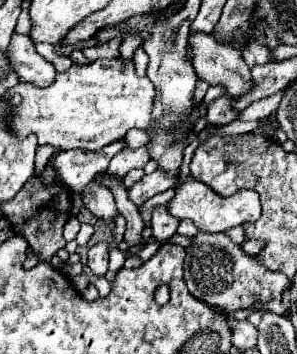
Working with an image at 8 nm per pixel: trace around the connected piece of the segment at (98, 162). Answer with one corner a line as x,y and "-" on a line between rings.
123,140
117,144
109,144
107,148
95,150
95,152
83,152
83,150
63,150
59,154
53,154
49,164
61,174
63,182
67,182
73,190
79,190
81,186
77,182
91,182
97,174
105,172
111,158
121,152

